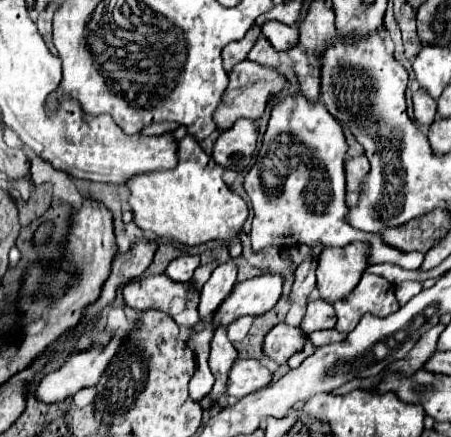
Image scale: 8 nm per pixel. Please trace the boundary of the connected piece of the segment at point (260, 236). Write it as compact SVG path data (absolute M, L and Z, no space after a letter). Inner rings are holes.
M302 95L276 101L268 129L264 133L262 149L256 165L244 179L244 189L252 203L252 249L264 247L346 247L350 243L366 243L370 247L368 263L394 263L402 269L420 269L424 253L400 251L384 243L380 233L358 231L348 223L346 205L346 171L344 155L348 143L342 125L328 113L326 105L310 103ZM282 139L288 139L294 147L292 155L282 155Z

